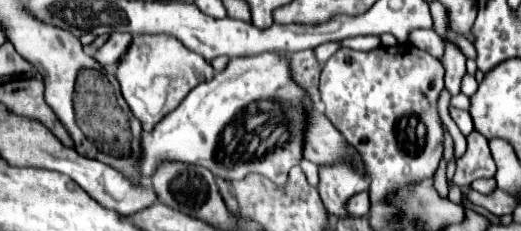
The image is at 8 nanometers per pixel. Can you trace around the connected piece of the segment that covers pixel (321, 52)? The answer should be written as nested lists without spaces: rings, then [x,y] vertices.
[[[324,43],[314,49],[314,57],[318,59],[318,63],[324,63],[324,59],[330,57],[334,51],[338,51],[338,47],[340,47],[338,43]]]

